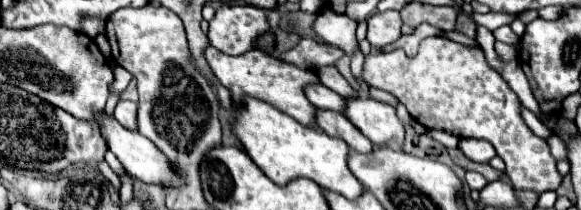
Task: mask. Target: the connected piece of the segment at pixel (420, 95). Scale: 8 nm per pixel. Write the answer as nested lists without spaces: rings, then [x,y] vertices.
[[[428,37],[420,43],[420,51],[414,57],[408,57],[402,49],[391,52],[372,52],[364,61],[362,77],[374,85],[380,87],[400,99],[402,105],[406,105],[408,113],[424,127],[428,129],[442,129],[452,135],[460,137],[478,137],[486,139],[494,145],[496,153],[506,163],[506,175],[510,177],[510,183],[514,189],[520,191],[554,191],[562,183],[562,175],[556,169],[556,161],[550,155],[550,147],[544,139],[536,137],[530,127],[520,117],[520,99],[514,95],[508,83],[502,81],[502,75],[488,65],[486,55],[482,53],[482,47],[468,47],[456,41],[450,41],[446,37]]]

